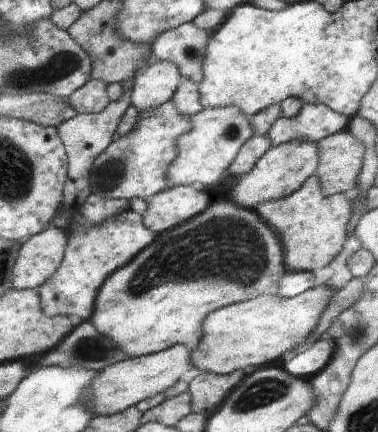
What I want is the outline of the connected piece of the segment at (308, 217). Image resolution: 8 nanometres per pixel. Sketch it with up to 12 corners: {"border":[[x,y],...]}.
{"border":[[313,174],[255,210],[282,234],[291,271],[326,267],[352,205]]}

